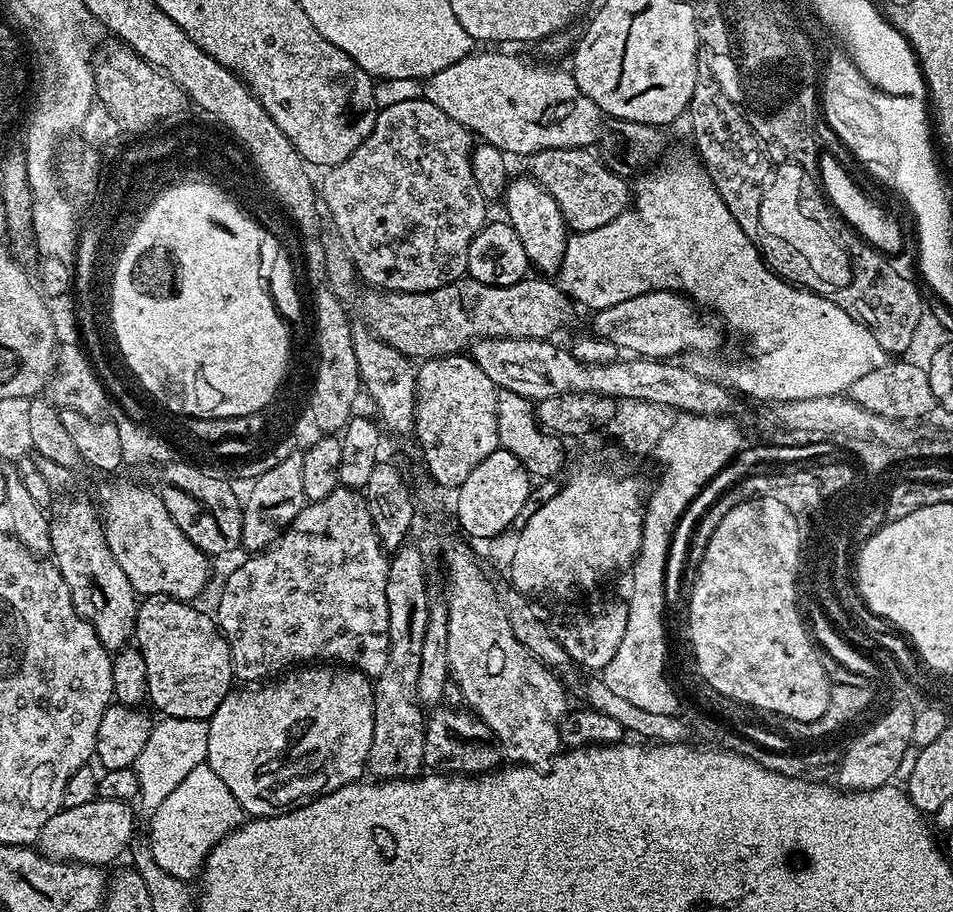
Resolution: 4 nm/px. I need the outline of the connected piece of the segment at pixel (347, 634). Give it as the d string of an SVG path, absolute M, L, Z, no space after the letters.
M341 486L326 494L326 498L305 503L294 522L290 522L290 526L280 534L279 540L272 547L265 548L263 552L257 552L248 559L252 560L241 559L238 568L223 581L224 589L220 592L220 601L216 604L216 612L214 611L214 619L220 625L220 632L228 640L232 651L232 671L237 681L264 682L293 666L304 666L309 662L339 662L341 665L355 668L357 672L362 672L369 678L382 674L388 657L388 611L384 603L389 557L378 542L378 534L374 530L374 522L370 518L363 491Z

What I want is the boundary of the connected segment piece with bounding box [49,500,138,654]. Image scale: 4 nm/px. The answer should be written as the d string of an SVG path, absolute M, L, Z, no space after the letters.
M64 500L55 509L56 517L53 515L49 526L49 542L51 544L50 556L57 570L62 574L66 586L70 590L70 598L78 610L78 614L98 634L102 646L110 654L115 654L121 648L129 647L136 631L136 610L138 607L138 595L131 588L126 574L122 572L121 566L115 561L114 555L107 545L106 534L102 523L101 513L97 505L88 500Z

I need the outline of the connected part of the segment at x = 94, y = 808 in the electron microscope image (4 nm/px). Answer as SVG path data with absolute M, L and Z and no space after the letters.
M94 799L86 806L63 807L42 826L38 848L52 860L63 860L74 864L108 866L111 860L122 857L129 851L129 844L138 825L132 817L131 803L123 800Z

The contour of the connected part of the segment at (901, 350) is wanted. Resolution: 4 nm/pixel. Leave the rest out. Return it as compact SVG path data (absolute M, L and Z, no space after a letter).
M873 248L870 252L860 252L854 258L852 273L856 278L856 308L852 315L874 334L878 346L885 354L904 354L913 341L918 318L926 310L926 304L912 280L907 280L887 255Z

